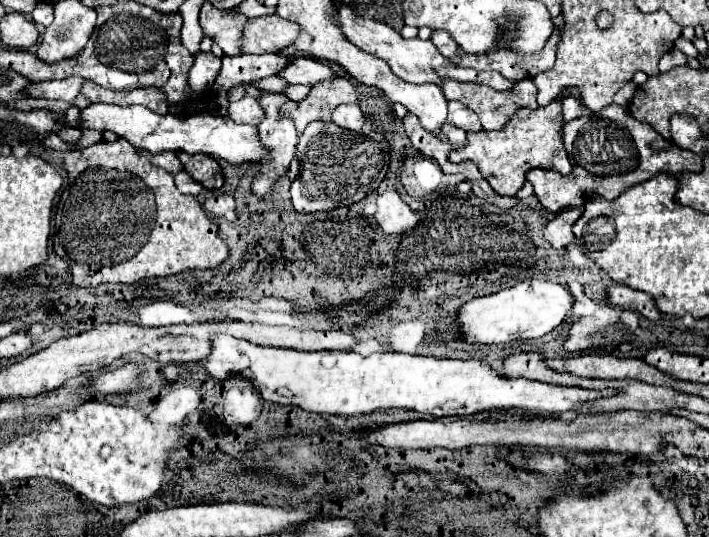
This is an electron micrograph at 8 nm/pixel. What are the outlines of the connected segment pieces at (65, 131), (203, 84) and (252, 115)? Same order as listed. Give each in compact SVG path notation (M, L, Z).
M65 125L58 133L58 136L68 144L78 142L81 137L81 131L77 128Z
M199 52L195 56L195 64L189 72L189 84L191 84L191 92L193 94L199 94L199 92L205 92L213 86L217 74L219 74L219 68L221 68L221 58L217 58L215 54L203 54Z
M243 96L241 100L231 102L229 104L229 116L233 116L233 120L237 120L237 122L243 122L243 124L249 122L253 126L257 126L263 120L261 106L251 96Z

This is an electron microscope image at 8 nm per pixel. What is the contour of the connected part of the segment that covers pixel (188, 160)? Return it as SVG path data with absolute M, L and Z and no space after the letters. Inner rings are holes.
M177 152L177 158L181 160L183 170L201 186L209 190L223 186L223 172L221 166L215 162L215 158L205 154L187 154L187 152Z

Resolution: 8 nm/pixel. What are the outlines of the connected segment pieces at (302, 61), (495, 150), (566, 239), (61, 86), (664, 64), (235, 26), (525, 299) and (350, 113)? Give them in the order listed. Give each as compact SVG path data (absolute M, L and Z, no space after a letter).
M297 56L279 76L283 76L289 84L305 84L313 86L327 78L335 78L335 72L329 64L309 58L309 56Z
M559 96L545 108L529 110L521 108L517 116L513 116L509 128L503 128L501 132L467 132L467 146L463 150L455 150L449 154L451 162L461 162L471 158L491 188L503 196L515 196L515 192L523 186L525 176L531 168L549 168L557 170L561 174L571 174L573 166L567 158L561 134L563 134L563 114L561 114L563 98Z
M571 208L571 210L559 212L553 220L547 222L547 226L545 226L545 238L549 240L549 244L553 248L563 248L563 246L567 246L567 244L571 244L575 240L573 224L577 222L579 216L581 216L581 210Z
M63 78L63 80L45 80L45 82L31 82L23 94L27 98L51 98L51 100L65 100L73 102L79 96L83 78Z
M673 48L671 52L667 52L667 54L659 60L659 72L665 74L665 72L669 72L669 70L675 68L675 66L685 66L685 64L687 64L685 54L679 52L677 48Z
M205 2L201 8L201 24L205 36L209 36L227 56L241 56L241 40L243 40L243 26L247 18L237 10L219 10L213 4Z
M523 280L511 288L499 290L483 298L473 298L459 310L459 324L465 332L467 342L479 344L499 344L513 340L531 340L541 338L553 328L557 328L565 314L571 310L575 296L561 284L549 280Z
M339 106L333 110L333 118L331 118L337 126L347 128L347 130L355 130L359 132L361 126L365 124L363 112L359 106Z

